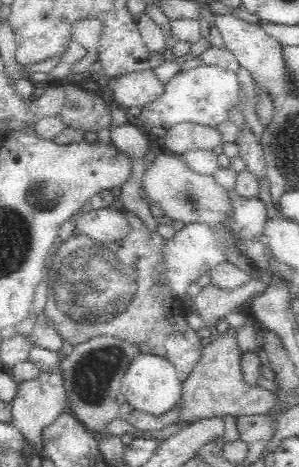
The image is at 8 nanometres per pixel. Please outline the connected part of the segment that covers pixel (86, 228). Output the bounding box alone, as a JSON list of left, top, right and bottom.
[75,206,129,242]

